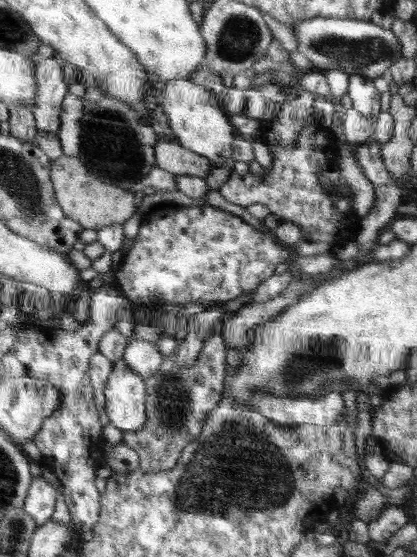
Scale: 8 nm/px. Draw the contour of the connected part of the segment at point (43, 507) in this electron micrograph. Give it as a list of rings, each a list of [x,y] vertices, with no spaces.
[[[42,476],[32,478],[31,491],[27,493],[23,507],[28,515],[41,526],[51,519],[56,503],[56,490]]]

